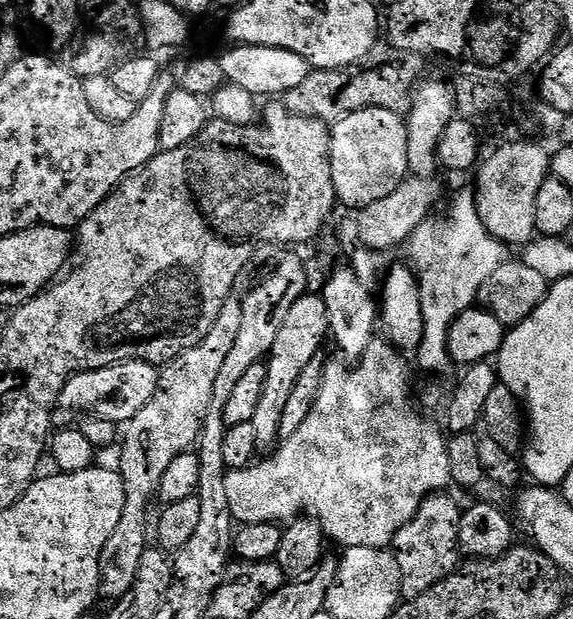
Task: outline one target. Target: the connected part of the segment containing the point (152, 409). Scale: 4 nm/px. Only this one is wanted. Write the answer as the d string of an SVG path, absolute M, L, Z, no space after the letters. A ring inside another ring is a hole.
M212 347L212 351L195 351L190 349L180 359L172 359L163 364L160 371L158 389L154 397L138 412L129 419L122 427L122 442L120 447L120 464L118 470L124 488L126 489L126 505L122 509L122 521L118 521L118 529L110 533L110 541L100 554L100 589L99 594L108 598L108 601L119 601L134 585L134 577L138 573L138 565L142 561L142 553L149 546L150 519L148 523L148 502L154 499L159 492L162 473L170 466L174 457L191 452L197 446L200 430L204 424L206 413L210 409L210 400L214 397L214 377L222 370L220 363L220 347Z

